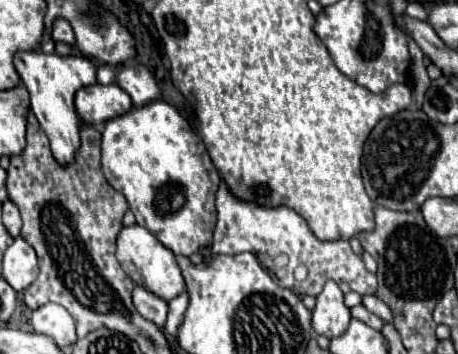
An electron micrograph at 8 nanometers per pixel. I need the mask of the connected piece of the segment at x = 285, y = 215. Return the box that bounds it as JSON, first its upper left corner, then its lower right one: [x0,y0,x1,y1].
[212,182,376,296]

